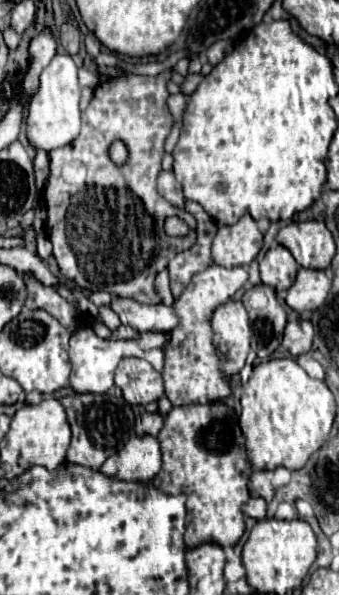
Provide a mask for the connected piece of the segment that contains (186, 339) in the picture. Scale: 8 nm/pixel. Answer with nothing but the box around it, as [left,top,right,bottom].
[164,265,248,405]

